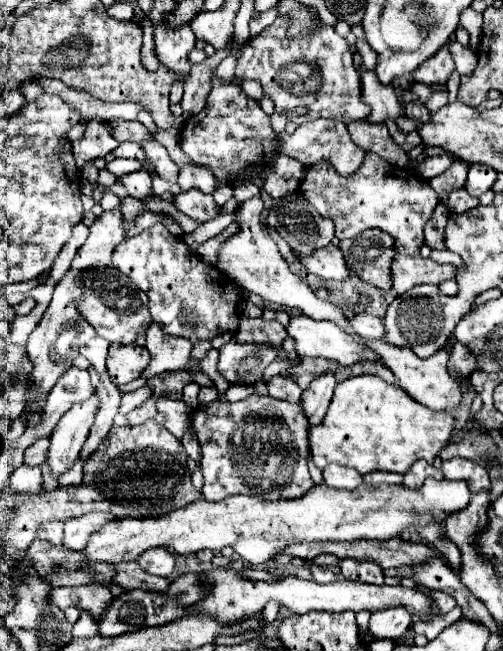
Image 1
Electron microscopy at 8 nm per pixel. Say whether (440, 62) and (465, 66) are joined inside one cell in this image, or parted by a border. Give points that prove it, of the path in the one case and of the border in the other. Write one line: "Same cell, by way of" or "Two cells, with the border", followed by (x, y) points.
Two cells, with the border (449, 43), (450, 54), (452, 55), (452, 58), (455, 62), (455, 69)

